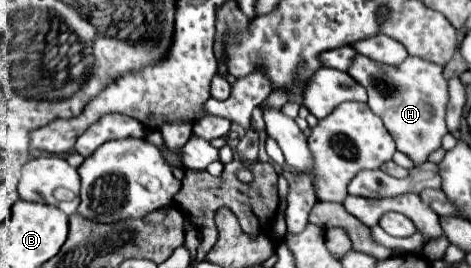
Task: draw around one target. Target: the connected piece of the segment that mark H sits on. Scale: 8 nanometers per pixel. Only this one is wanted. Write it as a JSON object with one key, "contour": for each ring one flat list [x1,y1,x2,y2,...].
{"contour":[[357,56,349,74,367,88,369,108,385,122,393,136,397,150,413,160,415,166,427,162,429,154,441,146,441,138,447,134,445,110,447,110,447,80,443,78,439,64,409,56,399,66,377,64,365,56]]}

